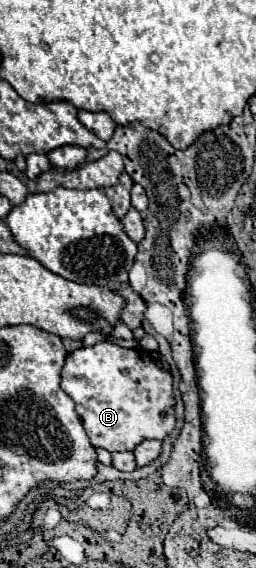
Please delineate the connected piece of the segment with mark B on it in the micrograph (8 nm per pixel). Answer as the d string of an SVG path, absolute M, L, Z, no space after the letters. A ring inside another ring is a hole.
M97 343L93 347L81 347L67 355L61 389L73 399L75 411L93 443L93 447L115 451L133 451L139 443L147 439L165 439L175 429L175 397L173 397L173 379L167 371L157 367L153 357L141 349L123 349L113 343Z

